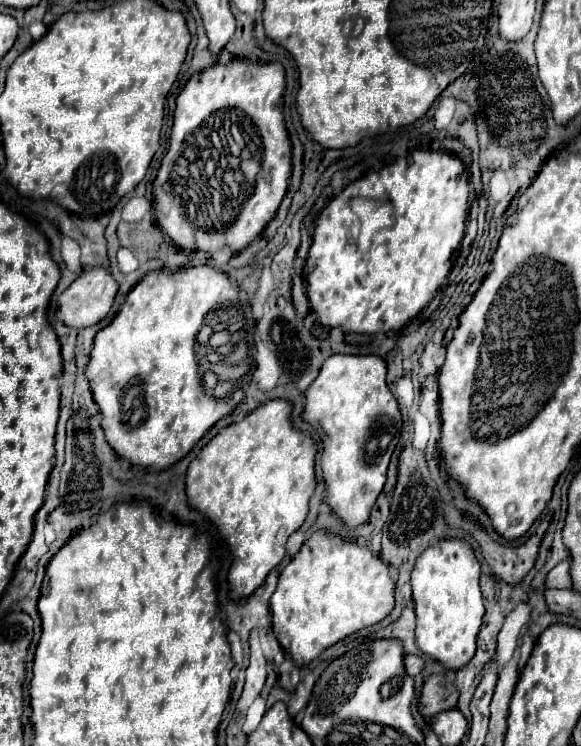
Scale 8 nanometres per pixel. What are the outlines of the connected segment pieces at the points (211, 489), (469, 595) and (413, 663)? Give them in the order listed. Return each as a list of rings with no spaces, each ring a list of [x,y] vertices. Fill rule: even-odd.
[[[274,398],[262,402],[258,408],[248,412],[242,422],[220,430],[188,466],[186,494],[190,506],[204,512],[218,526],[234,556],[228,572],[232,598],[252,594],[266,580],[268,572],[282,562],[286,556],[286,542],[290,534],[302,526],[308,514],[308,502],[316,490],[314,460],[318,446],[310,434],[292,424],[290,414],[292,404],[288,400]]]
[[[446,538],[428,548],[412,570],[412,598],[416,610],[416,644],[446,668],[462,668],[476,652],[484,602],[478,586],[480,562],[466,540]]]
[[[408,654],[406,660],[404,660],[404,666],[406,666],[406,672],[408,672],[410,676],[416,676],[418,672],[424,670],[424,660],[422,660],[420,656],[412,656],[412,654]]]

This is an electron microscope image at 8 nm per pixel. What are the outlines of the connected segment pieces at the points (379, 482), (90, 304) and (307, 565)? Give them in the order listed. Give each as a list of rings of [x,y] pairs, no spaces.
[[[332,354],[320,368],[318,378],[306,390],[306,406],[304,406],[304,420],[310,424],[318,424],[320,438],[324,444],[322,454],[322,476],[328,486],[326,500],[330,508],[344,520],[346,526],[354,528],[368,520],[370,508],[374,500],[382,492],[386,482],[386,468],[388,460],[398,444],[400,438],[400,410],[398,402],[392,396],[386,384],[386,362],[380,356],[354,356],[354,354]]]
[[[96,266],[90,270],[84,270],[58,298],[58,320],[72,328],[86,328],[96,322],[100,322],[112,308],[114,296],[118,292],[118,282],[112,278],[112,274],[104,266]]]
[[[318,530],[302,544],[300,552],[280,572],[278,588],[270,598],[272,632],[284,652],[288,652],[296,664],[308,664],[334,642],[344,640],[348,634],[386,618],[394,608],[394,586],[396,580],[394,576],[390,576],[390,566],[382,560],[382,556],[376,556],[366,546],[360,546],[326,530]]]

